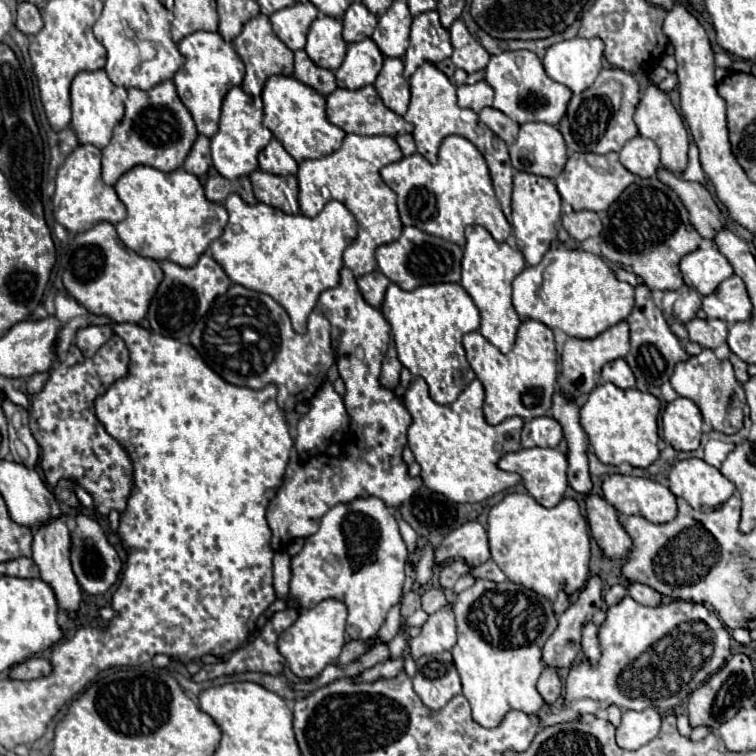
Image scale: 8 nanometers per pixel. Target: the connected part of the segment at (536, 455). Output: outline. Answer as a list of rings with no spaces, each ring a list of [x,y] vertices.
[[[527,448],[527,450],[509,452],[499,460],[497,466],[507,472],[517,472],[527,492],[545,508],[555,506],[567,490],[567,458],[557,448]]]

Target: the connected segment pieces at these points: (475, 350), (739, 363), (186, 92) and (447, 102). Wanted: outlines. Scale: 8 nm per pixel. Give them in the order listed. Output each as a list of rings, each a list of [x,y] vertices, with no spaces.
[[[523,320],[517,330],[517,342],[507,356],[501,354],[479,332],[465,334],[463,348],[475,376],[485,388],[483,412],[489,424],[495,426],[509,416],[531,420],[549,412],[551,396],[557,386],[557,350],[553,332],[545,324],[535,320]]]
[[[731,354],[729,360],[731,360],[733,368],[735,368],[735,376],[737,376],[737,380],[739,380],[741,384],[745,384],[745,382],[749,380],[749,374],[747,374],[747,362],[743,362],[743,360],[741,360],[739,356],[735,356],[735,354]]]
[[[195,32],[191,36],[185,36],[177,46],[179,52],[185,56],[185,64],[177,70],[173,78],[177,86],[177,94],[181,102],[189,108],[197,124],[197,132],[211,138],[219,126],[223,96],[231,86],[239,86],[243,80],[243,72],[245,72],[243,62],[237,56],[233,44],[223,40],[219,32]]]
[[[425,62],[423,66],[417,68],[417,72],[411,76],[411,104],[407,114],[403,116],[409,124],[413,124],[413,138],[417,144],[417,152],[429,160],[431,164],[437,162],[437,150],[439,144],[445,136],[449,134],[459,134],[465,136],[467,140],[471,140],[479,152],[485,156],[489,172],[491,172],[491,180],[493,180],[493,188],[497,194],[497,200],[501,202],[503,214],[511,220],[511,190],[513,190],[513,168],[511,168],[511,160],[509,160],[509,152],[507,152],[507,144],[493,134],[479,118],[473,110],[461,108],[457,104],[457,96],[455,96],[455,86],[451,84],[451,80],[435,66]]]

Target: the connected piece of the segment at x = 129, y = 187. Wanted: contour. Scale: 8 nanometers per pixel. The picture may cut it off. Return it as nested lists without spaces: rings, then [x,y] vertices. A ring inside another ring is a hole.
[[[135,166],[117,180],[115,190],[127,208],[127,218],[115,226],[117,234],[139,256],[193,266],[227,226],[225,206],[207,200],[199,178],[183,168],[161,172],[151,166]]]

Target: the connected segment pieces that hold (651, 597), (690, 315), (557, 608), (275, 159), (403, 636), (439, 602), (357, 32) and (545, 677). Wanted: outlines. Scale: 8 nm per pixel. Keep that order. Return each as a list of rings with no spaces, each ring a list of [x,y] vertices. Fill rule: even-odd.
[[[631,582],[627,586],[627,592],[633,600],[637,600],[639,604],[645,604],[645,606],[657,606],[661,602],[661,594],[655,592],[653,588],[645,586],[645,584],[639,584],[639,582]]]
[[[681,286],[679,290],[665,292],[661,306],[663,306],[663,312],[669,320],[685,324],[685,322],[693,320],[697,310],[701,308],[701,296],[697,294],[695,288]]]
[[[559,590],[559,596],[553,602],[553,612],[555,614],[561,614],[561,612],[565,612],[569,608],[569,604],[571,604],[571,596],[565,590]]]
[[[271,138],[271,142],[259,154],[259,170],[271,174],[295,174],[297,162],[285,152],[279,140]]]
[[[399,632],[391,642],[389,642],[389,650],[393,658],[399,658],[403,648],[405,648],[405,640],[407,640],[407,632]]]
[[[431,586],[427,592],[421,594],[421,604],[427,614],[437,612],[441,606],[445,606],[445,602],[447,602],[447,598],[445,598],[441,586]]]
[[[353,2],[343,16],[343,38],[347,42],[359,42],[373,34],[377,26],[377,16],[369,12],[363,2]]]
[[[545,668],[539,682],[537,682],[537,690],[541,694],[541,698],[545,700],[545,704],[553,704],[559,694],[561,694],[561,682],[559,676],[555,672],[555,668]]]

